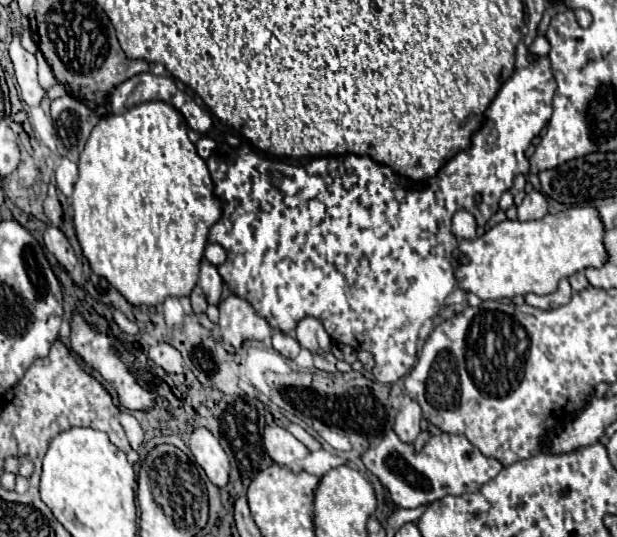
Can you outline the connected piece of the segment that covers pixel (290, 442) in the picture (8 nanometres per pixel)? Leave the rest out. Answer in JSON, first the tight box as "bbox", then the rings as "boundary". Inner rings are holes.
{"bbox":[263,425,309,473],"boundary":[[[267,425],[263,431],[263,445],[267,455],[281,467],[289,467],[293,473],[301,471],[301,463],[309,449],[297,441],[287,429],[279,425]]]}

